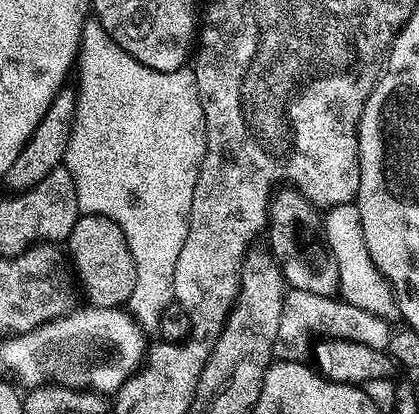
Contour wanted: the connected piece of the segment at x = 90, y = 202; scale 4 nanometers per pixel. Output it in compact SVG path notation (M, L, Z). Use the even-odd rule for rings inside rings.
M90 18L84 23L78 53L78 72L79 68L80 84L78 83L74 130L70 134L70 146L66 146L63 167L68 168L70 178L74 178L74 190L78 194L78 206L81 213L110 218L125 234L126 246L129 247L130 254L133 255L134 266L137 268L137 282L134 284L134 292L130 295L126 308L141 332L156 334L158 333L158 322L162 318L162 310L166 310L166 306L174 303L174 266L178 266L178 254L182 254L182 242L186 242L188 215L194 198L194 186L198 182L202 158L206 154L204 115L202 114L202 102L198 98L196 74L188 66L182 67L176 72L156 72L153 68L142 66L142 62L138 62L133 56L126 54L126 50L122 50L122 46L118 46L118 42L114 42L110 38L110 34L106 34L106 30L95 18Z

